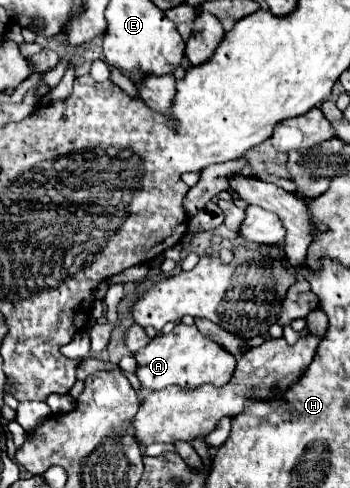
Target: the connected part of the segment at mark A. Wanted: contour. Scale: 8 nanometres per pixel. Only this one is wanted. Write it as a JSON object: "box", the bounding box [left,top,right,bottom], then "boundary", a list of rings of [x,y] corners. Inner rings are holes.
{"box":[134,323,236,389],"boundary":[[[178,323],[176,329],[168,335],[154,337],[146,347],[134,353],[138,361],[136,377],[140,379],[142,387],[148,389],[164,389],[164,387],[180,387],[180,389],[196,389],[206,383],[214,387],[222,387],[230,381],[230,373],[234,371],[236,357],[226,353],[218,343],[204,337],[196,325]]]}

